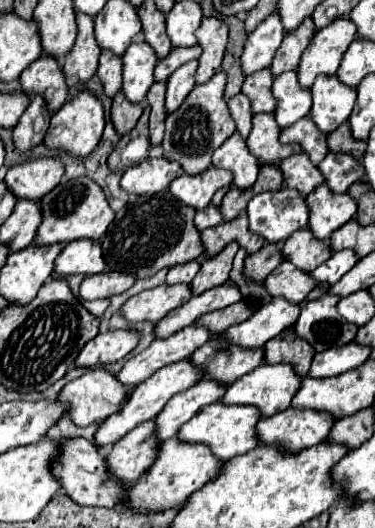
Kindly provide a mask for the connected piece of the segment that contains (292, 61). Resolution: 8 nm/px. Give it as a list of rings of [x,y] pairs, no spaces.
[[[306,18],[306,22],[302,22],[302,26],[298,26],[298,30],[292,30],[290,34],[284,36],[276,56],[274,56],[274,62],[270,66],[272,74],[278,76],[286,70],[292,70],[292,68],[298,68],[300,64],[300,56],[302,52],[306,50],[308,42],[312,40],[316,32],[316,26],[314,26],[314,20],[312,18]]]

